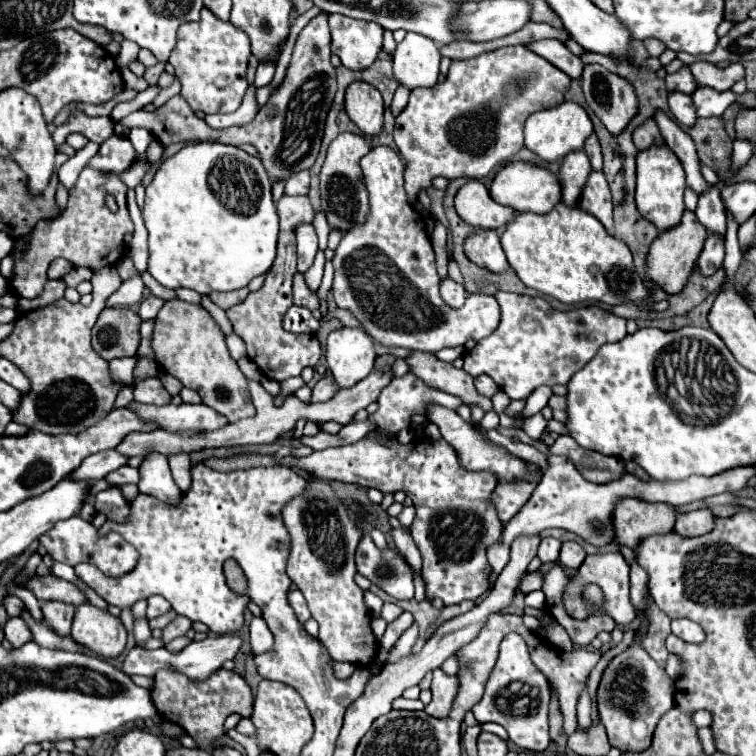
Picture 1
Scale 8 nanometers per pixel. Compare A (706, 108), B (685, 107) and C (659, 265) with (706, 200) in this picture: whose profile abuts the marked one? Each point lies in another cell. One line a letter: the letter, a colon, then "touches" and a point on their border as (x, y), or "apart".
A: apart
B: apart
C: touches (701, 223)

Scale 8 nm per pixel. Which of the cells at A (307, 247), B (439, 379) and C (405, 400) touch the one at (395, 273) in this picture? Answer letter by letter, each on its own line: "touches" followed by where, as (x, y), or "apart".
A: apart
B: touches (423, 351)
C: apart

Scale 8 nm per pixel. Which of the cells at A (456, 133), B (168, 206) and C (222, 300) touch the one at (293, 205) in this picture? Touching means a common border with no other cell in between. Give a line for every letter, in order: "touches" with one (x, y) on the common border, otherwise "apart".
A: apart
B: touches (277, 237)
C: touches (238, 302)

